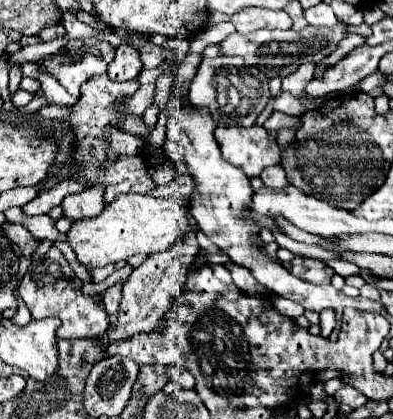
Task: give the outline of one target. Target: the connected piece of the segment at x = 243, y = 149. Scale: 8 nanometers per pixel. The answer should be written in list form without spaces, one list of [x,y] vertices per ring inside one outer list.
[[[253,124],[249,128],[243,128],[243,126],[217,126],[215,128],[215,138],[221,146],[223,158],[229,160],[231,164],[239,166],[249,178],[259,176],[263,172],[263,168],[275,166],[281,160],[281,150],[279,150],[275,132],[265,130],[263,126],[257,126],[257,124]]]

